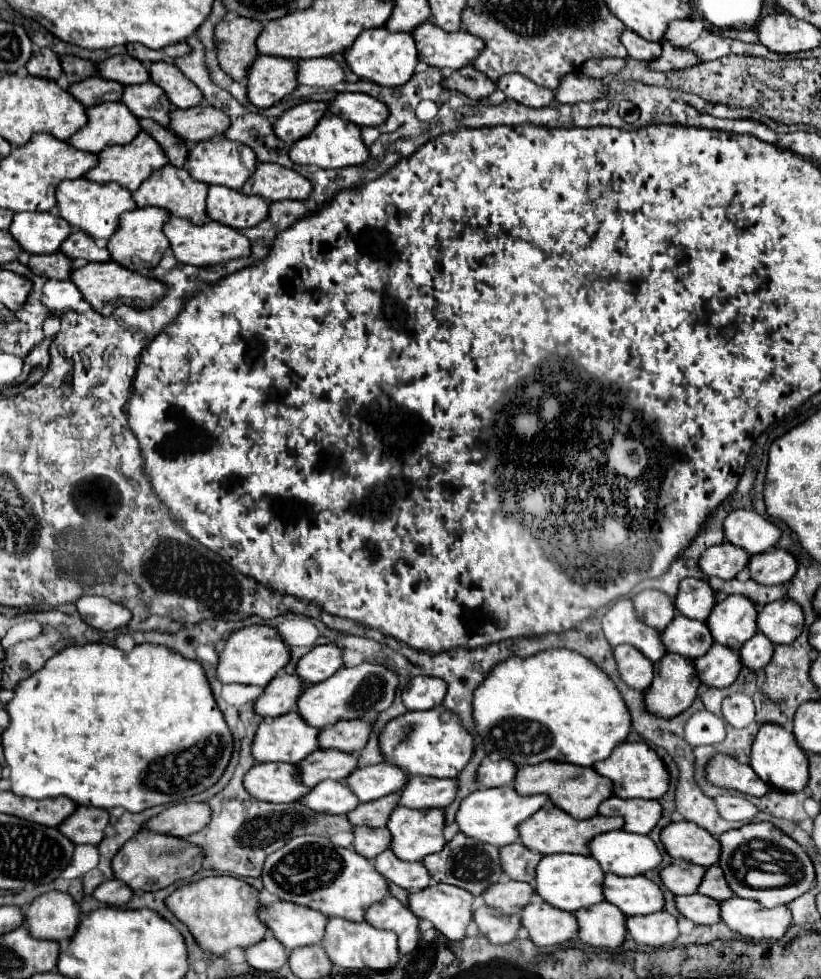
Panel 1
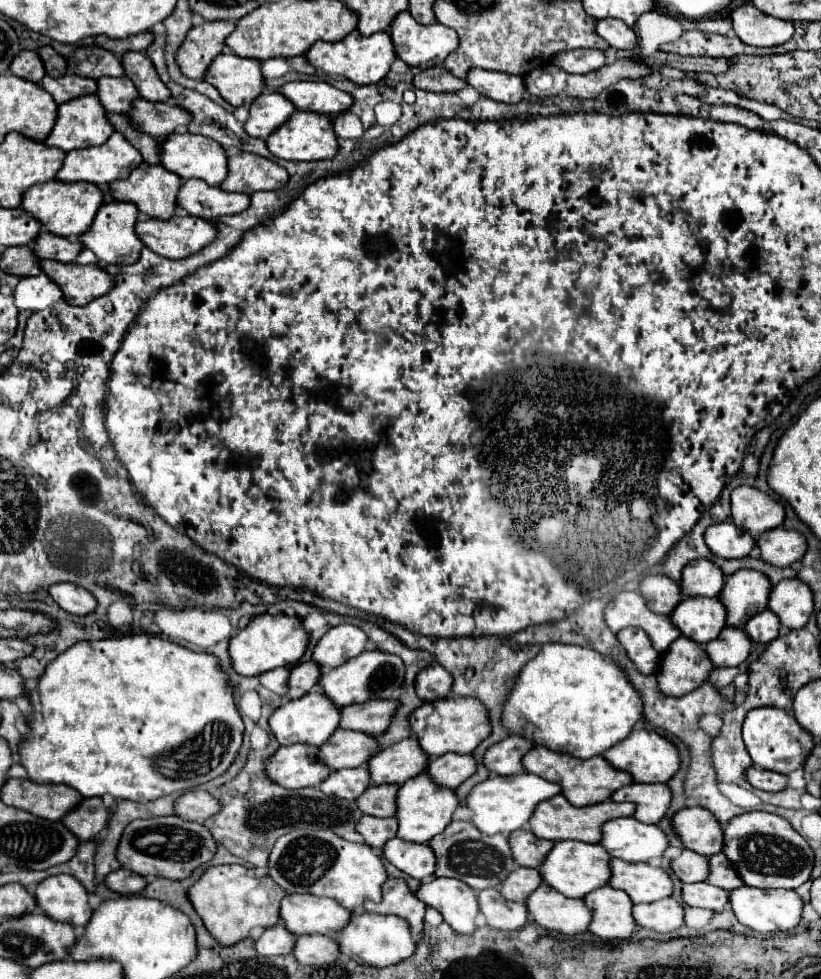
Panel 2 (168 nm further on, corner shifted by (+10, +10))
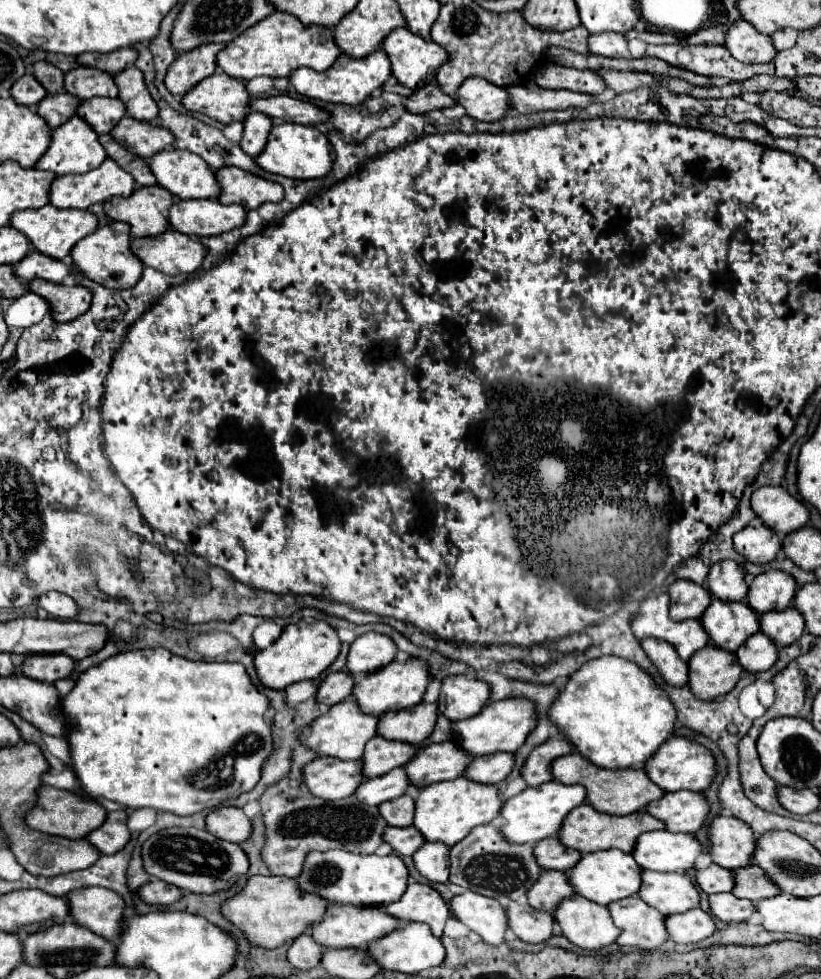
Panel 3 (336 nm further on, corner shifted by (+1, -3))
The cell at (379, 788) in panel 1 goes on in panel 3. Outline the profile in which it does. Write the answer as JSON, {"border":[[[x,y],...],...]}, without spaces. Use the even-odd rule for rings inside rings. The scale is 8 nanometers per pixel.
{"border":[[[451,739],[423,747],[405,765],[405,771],[413,785],[425,787],[437,781],[461,777],[467,765],[469,765],[469,755],[465,755],[465,751],[461,751],[461,747],[457,747],[457,743],[453,743]]]}

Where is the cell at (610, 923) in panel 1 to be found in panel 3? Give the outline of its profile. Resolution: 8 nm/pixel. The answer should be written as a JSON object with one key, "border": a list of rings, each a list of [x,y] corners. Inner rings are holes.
{"border":[[[627,897],[607,905],[615,925],[621,929],[619,945],[633,945],[639,949],[657,949],[667,941],[665,915],[649,907],[641,897]]]}

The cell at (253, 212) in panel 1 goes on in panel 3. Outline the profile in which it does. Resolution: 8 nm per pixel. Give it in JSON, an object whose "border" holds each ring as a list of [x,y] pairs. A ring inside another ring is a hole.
{"border":[[[217,199],[175,201],[169,209],[167,221],[171,229],[189,237],[207,237],[241,227],[245,221],[245,209],[217,203]]]}

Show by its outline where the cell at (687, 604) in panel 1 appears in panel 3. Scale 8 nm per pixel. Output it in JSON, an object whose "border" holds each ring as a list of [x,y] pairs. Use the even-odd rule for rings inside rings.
{"border":[[[725,559],[721,567],[719,563],[715,563],[707,579],[713,597],[719,597],[723,601],[745,601],[747,581],[745,581],[745,569],[739,563],[731,559]]]}

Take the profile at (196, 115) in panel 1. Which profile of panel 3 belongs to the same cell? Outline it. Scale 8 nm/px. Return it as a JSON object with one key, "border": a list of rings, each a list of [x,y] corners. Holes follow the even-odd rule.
{"border":[[[123,117],[117,127],[113,127],[111,135],[113,139],[117,139],[117,143],[123,143],[125,147],[129,147],[129,151],[133,151],[133,155],[141,159],[153,157],[165,147],[171,147],[175,141],[167,129],[151,123],[141,123],[131,117]]]}

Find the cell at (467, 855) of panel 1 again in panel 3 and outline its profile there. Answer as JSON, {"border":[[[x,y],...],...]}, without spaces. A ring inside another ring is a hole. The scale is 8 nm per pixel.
{"border":[[[479,825],[463,841],[451,847],[449,881],[493,899],[519,899],[541,877],[543,869],[533,855],[533,845],[511,845],[497,827]]]}

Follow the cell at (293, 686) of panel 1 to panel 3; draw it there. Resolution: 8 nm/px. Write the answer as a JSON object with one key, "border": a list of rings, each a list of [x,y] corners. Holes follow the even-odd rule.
{"border":[[[349,671],[329,673],[319,687],[317,701],[331,707],[335,703],[345,701],[353,693],[353,687],[355,687],[355,679],[353,679],[353,675],[349,675]]]}

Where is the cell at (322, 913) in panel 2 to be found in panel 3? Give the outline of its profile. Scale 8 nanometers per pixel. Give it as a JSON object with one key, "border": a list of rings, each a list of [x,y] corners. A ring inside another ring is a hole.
{"border":[[[333,903],[323,921],[313,925],[313,937],[317,943],[321,943],[325,949],[345,949],[345,947],[357,947],[365,949],[371,941],[377,941],[389,933],[393,933],[401,921],[385,911],[385,907],[357,907],[357,905],[343,905]]]}

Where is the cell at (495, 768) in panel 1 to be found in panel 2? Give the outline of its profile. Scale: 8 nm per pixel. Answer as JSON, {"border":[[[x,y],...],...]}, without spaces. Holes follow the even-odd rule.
{"border":[[[506,738],[498,744],[492,744],[484,754],[484,766],[492,774],[508,776],[508,774],[520,774],[522,772],[522,756],[532,748],[530,740],[524,738]]]}

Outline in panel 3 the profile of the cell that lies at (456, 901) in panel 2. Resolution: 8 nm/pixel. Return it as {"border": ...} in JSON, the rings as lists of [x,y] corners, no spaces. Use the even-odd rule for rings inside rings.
{"border":[[[465,891],[451,901],[455,917],[465,923],[471,931],[483,937],[485,943],[501,945],[505,931],[509,929],[507,911],[497,899]]]}

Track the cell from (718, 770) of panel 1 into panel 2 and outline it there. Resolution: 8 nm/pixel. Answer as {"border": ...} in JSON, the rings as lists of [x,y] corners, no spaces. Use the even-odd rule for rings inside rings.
{"border":[[[750,766],[746,772],[746,780],[754,786],[754,788],[760,788],[760,790],[766,790],[766,792],[778,792],[786,786],[786,776],[782,774],[776,774],[776,772],[770,772],[770,770],[762,770],[762,768],[754,768]]]}

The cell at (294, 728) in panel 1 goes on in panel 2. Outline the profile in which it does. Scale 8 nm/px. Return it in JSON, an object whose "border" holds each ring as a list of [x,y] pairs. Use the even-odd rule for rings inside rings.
{"border":[[[310,690],[302,698],[290,700],[280,708],[276,708],[268,718],[268,724],[270,724],[272,736],[278,740],[280,746],[290,746],[290,744],[320,746],[338,728],[338,720],[340,720],[340,708],[334,706],[328,698],[324,698],[318,690]]]}

